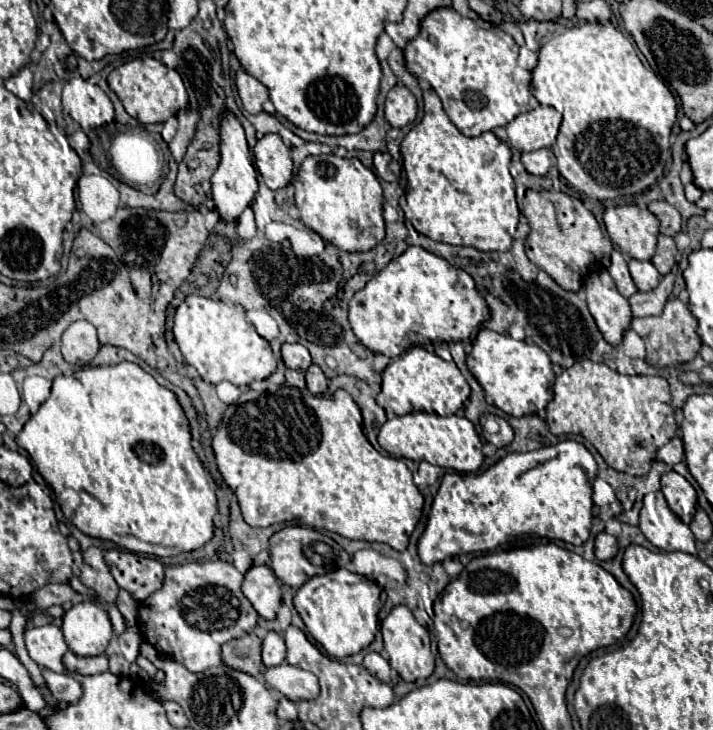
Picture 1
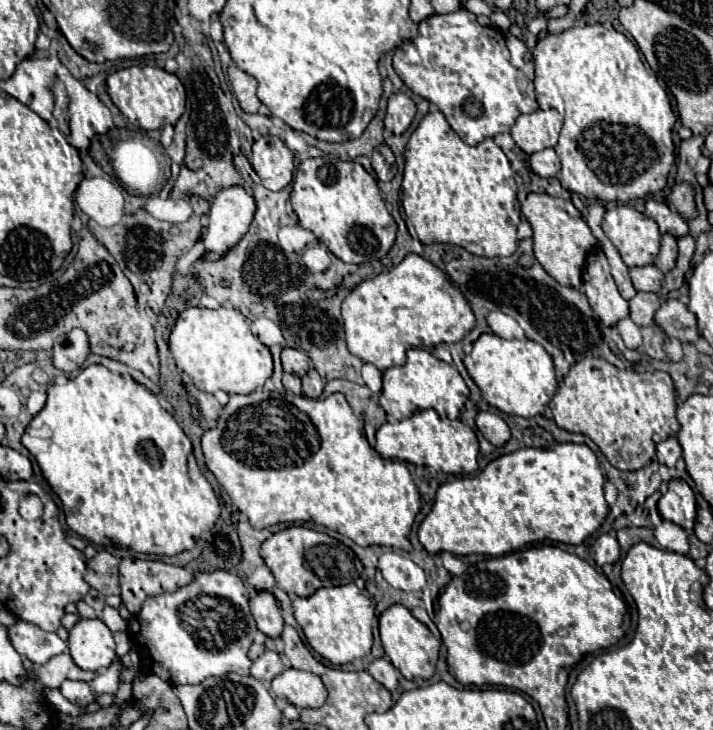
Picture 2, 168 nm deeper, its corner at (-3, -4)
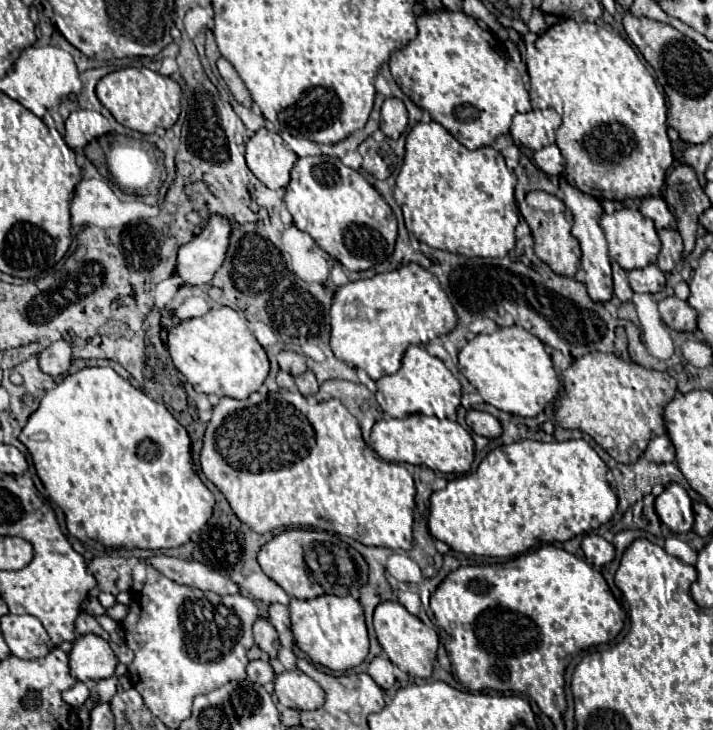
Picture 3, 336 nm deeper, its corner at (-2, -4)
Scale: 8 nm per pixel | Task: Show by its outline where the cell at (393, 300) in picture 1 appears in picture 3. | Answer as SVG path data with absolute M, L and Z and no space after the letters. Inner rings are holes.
M418 263L378 273L372 279L346 283L334 295L330 317L330 345L334 355L364 369L374 381L402 367L408 345L426 345L434 337L448 335L458 325L456 311L438 277Z

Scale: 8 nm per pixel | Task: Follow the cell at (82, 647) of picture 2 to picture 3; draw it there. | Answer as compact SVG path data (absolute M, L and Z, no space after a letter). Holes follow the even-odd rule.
M86 633L74 641L70 651L70 673L78 681L100 681L114 675L116 655L108 641L94 633Z

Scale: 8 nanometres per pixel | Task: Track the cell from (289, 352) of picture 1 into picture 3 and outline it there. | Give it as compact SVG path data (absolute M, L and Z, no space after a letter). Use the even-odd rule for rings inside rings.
M280 351L278 355L278 363L280 363L280 369L290 373L292 377L304 373L308 367L306 367L306 357L296 353L296 351Z

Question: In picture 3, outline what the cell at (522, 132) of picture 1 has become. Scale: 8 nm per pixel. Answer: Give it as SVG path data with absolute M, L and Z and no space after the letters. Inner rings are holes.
M534 109L530 113L514 115L510 135L516 143L538 151L554 143L554 133L560 127L562 117L554 109Z

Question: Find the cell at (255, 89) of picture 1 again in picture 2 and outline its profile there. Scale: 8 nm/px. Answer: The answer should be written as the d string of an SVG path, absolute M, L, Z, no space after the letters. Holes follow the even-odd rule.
M229 65L227 75L229 75L231 87L235 91L235 97L241 105L241 109L245 113L257 113L257 109L261 105L261 101L257 99L257 81L235 65Z

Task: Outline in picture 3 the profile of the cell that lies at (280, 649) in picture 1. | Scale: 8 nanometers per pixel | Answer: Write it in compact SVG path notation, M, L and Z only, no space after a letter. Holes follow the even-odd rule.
M258 659L258 661L250 661L248 663L248 677L254 681L254 683L268 683L268 681L274 681L274 669L272 665L266 661L266 659Z

